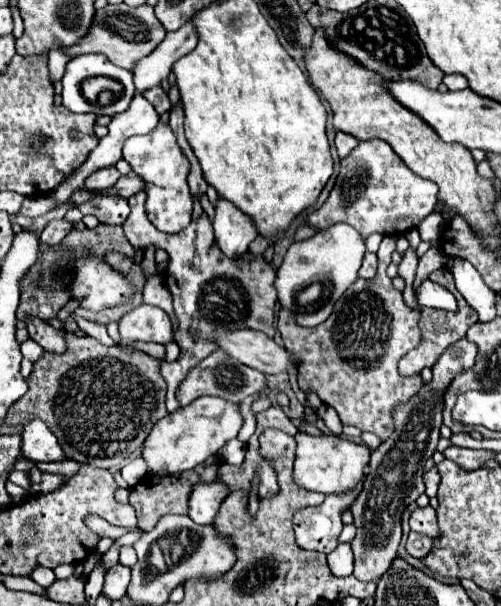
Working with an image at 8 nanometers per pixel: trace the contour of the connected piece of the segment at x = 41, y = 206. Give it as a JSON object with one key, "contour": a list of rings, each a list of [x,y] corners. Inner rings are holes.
{"contour":[[[37,195],[37,197],[25,197],[23,201],[23,207],[21,207],[21,215],[27,215],[27,217],[39,217],[47,211],[51,211],[53,207],[57,207],[57,203],[49,197],[43,197],[43,195]]]}

